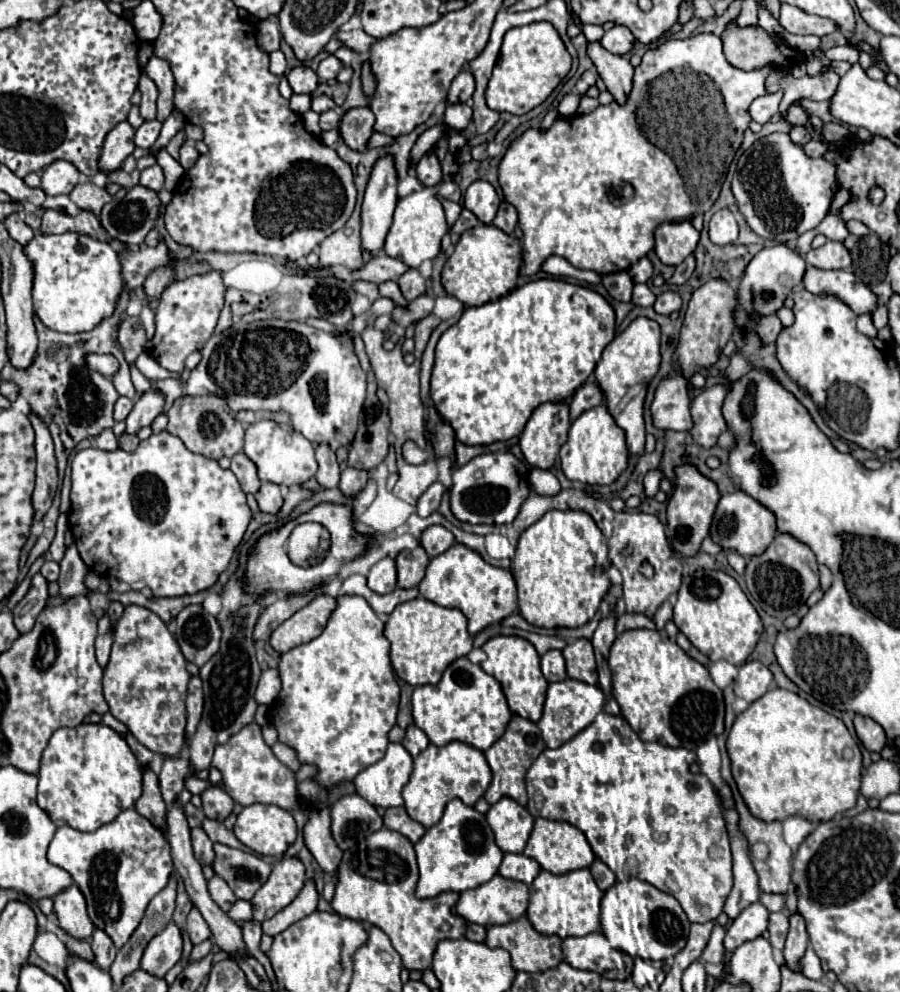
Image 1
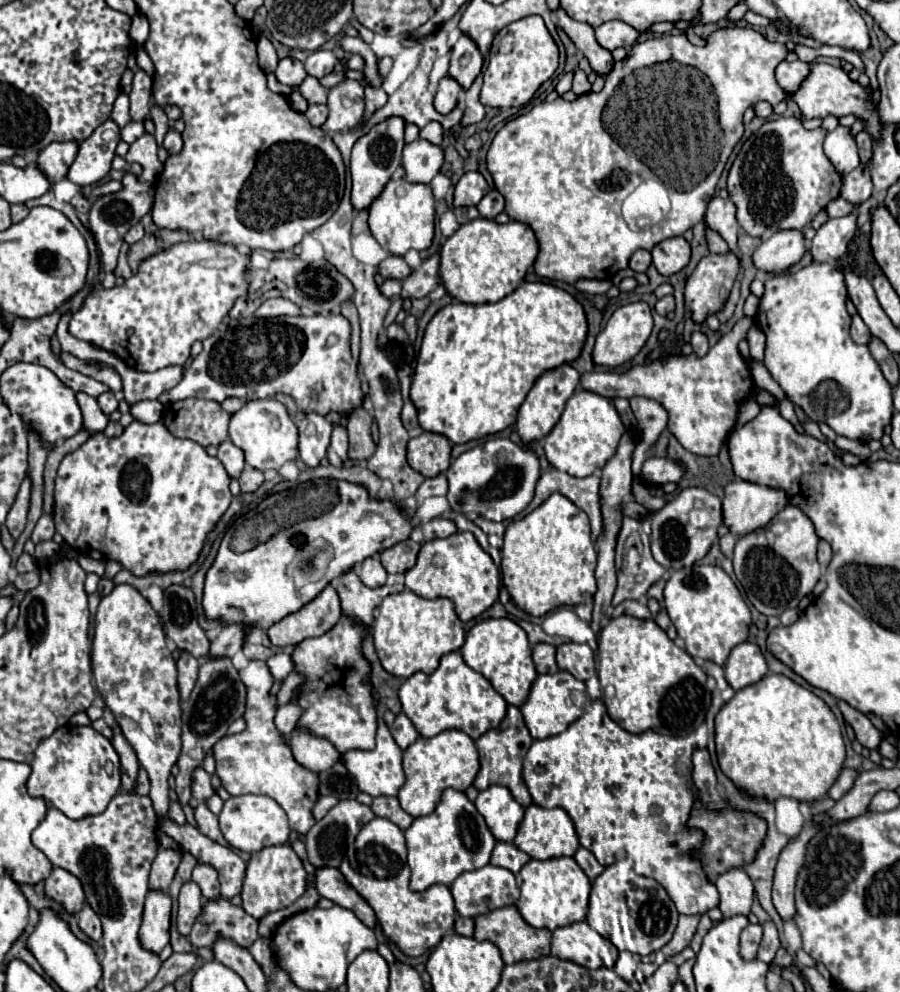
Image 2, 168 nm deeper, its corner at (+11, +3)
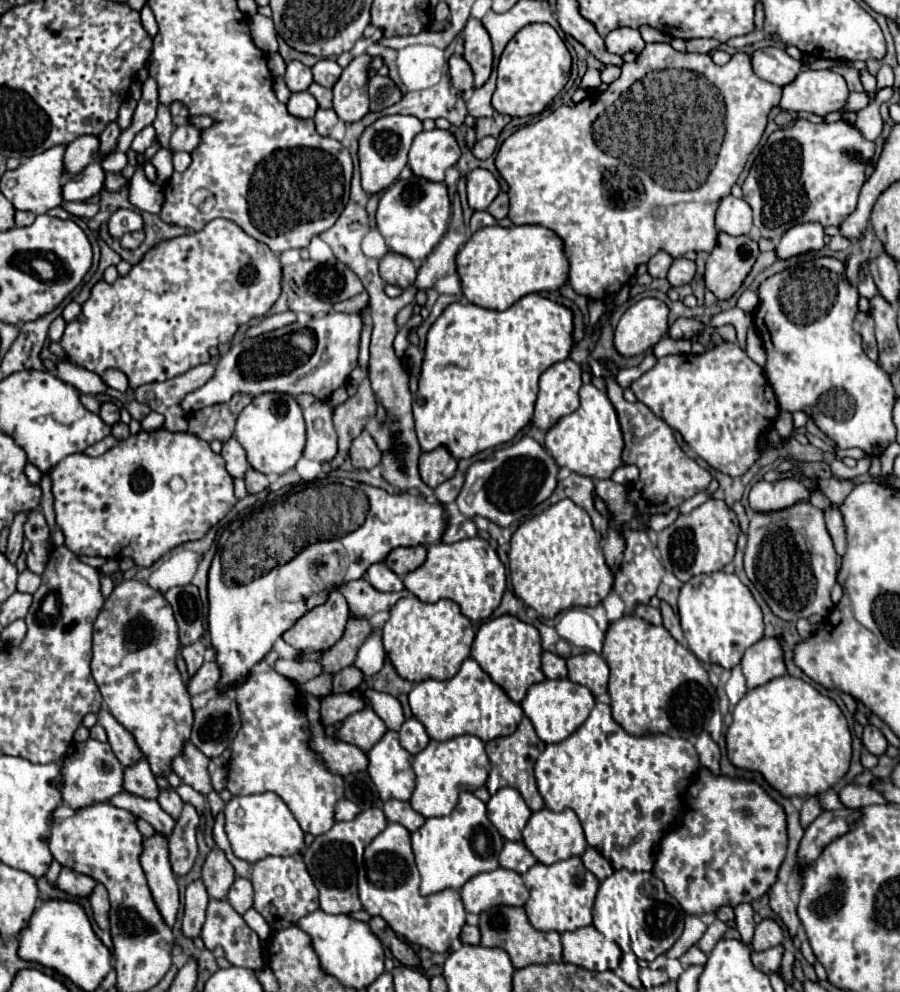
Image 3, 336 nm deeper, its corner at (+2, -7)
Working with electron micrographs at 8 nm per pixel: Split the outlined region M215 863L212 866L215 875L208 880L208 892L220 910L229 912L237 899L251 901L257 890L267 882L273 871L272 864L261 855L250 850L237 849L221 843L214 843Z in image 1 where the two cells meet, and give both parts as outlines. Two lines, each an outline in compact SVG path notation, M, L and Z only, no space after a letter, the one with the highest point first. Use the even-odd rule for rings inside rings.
M214 843L215 874L227 882L237 899L251 901L257 890L267 882L272 864L250 850Z
M215 874L211 880L208 880L208 892L211 899L217 903L220 910L223 912L229 912L233 904L237 901L237 898L231 888L229 888L227 882L220 876Z

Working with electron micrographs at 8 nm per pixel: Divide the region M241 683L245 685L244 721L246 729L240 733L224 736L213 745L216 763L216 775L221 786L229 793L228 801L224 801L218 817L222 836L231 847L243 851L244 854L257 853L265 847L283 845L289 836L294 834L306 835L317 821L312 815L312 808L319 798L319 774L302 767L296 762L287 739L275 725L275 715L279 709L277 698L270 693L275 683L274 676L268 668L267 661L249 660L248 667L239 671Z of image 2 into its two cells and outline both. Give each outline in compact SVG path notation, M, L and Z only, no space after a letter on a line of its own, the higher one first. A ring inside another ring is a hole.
M249 660L248 667L239 671L241 683L245 685L244 721L246 729L240 733L224 736L213 745L216 775L221 786L230 796L268 795L286 813L292 833L306 835L317 821L312 808L319 798L319 774L296 762L287 739L275 725L279 709L277 698L270 693L275 683L267 661Z
M237 795L224 801L222 811L217 816L222 836L231 847L244 854L257 853L265 847L283 845L293 835L284 809L268 795Z

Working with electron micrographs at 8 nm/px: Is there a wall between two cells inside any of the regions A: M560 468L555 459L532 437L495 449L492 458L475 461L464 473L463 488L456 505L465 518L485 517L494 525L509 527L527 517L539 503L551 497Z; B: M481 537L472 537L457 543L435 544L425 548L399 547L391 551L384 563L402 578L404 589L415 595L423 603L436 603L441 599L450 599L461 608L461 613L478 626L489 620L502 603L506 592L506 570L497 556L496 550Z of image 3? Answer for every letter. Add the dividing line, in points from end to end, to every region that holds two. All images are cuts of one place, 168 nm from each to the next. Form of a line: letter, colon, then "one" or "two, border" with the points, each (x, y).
A: one
B: two, border (428, 548), (424, 560), (418, 567), (408, 572), (402, 578)

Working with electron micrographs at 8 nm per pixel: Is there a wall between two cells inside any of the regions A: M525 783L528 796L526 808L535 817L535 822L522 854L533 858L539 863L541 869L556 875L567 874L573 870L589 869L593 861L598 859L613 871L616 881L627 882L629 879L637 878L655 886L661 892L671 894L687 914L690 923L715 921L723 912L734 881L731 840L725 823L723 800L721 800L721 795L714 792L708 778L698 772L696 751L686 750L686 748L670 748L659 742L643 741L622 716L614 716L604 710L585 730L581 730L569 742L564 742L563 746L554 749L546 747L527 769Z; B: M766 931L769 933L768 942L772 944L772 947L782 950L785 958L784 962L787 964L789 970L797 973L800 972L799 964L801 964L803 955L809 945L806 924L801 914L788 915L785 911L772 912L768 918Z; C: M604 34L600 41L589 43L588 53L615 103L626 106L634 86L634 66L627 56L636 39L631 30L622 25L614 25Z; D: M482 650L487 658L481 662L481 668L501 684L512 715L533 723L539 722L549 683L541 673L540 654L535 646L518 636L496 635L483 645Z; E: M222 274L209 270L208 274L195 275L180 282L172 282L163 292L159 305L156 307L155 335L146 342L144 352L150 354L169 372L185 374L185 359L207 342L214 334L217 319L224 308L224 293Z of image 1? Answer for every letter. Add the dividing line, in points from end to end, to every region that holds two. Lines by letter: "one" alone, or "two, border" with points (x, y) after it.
A: two, border (535, 819), (537, 817), (544, 817), (546, 819), (571, 823), (584, 835), (596, 858)
B: two, border (788, 915), (789, 927), (782, 949)
C: two, border (600, 41), (608, 51), (626, 56)
D: one
E: one

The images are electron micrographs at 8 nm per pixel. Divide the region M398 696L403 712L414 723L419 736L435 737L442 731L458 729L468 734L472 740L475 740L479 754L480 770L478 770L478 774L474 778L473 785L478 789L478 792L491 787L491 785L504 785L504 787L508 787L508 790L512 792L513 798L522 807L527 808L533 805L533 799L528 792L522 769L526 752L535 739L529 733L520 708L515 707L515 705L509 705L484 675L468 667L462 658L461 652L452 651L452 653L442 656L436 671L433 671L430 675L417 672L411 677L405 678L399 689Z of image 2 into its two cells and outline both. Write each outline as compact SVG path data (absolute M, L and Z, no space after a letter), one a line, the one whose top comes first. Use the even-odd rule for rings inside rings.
M459 651L442 656L432 674L417 672L405 678L398 696L403 712L414 723L419 736L427 738L448 729L458 729L476 740L500 725L509 706L484 675L466 665Z
M509 705L500 725L496 729L483 733L480 738L475 740L479 754L480 770L478 770L478 774L474 778L473 785L478 789L478 792L491 787L491 785L504 785L504 787L508 787L508 790L512 792L513 798L522 807L527 808L533 805L533 799L528 792L522 769L526 752L534 740L524 722L524 716L520 712L520 708L515 707L515 705Z

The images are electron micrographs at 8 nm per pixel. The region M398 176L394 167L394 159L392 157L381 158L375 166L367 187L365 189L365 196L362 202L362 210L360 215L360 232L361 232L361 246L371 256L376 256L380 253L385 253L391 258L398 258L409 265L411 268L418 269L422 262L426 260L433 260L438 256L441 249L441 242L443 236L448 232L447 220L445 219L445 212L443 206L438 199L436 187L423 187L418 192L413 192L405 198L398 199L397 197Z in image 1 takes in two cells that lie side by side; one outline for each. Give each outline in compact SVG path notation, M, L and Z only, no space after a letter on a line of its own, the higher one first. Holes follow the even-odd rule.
M392 157L381 158L375 166L367 187L365 189L365 196L362 202L362 210L360 215L360 232L361 232L361 246L371 256L376 256L383 252L385 246L385 238L389 233L389 228L392 224L392 218L395 207L397 205L397 184L398 176L394 167L394 159Z
M423 187L405 198L400 198L394 210L392 224L389 228L383 253L391 258L398 258L411 268L418 269L422 262L433 260L441 249L443 236L448 232L447 220L443 206L438 199L436 187Z

